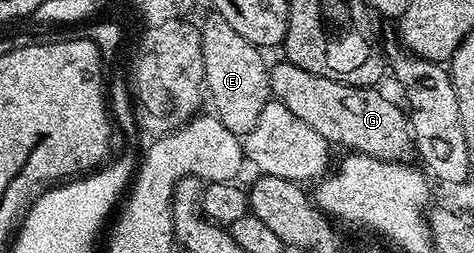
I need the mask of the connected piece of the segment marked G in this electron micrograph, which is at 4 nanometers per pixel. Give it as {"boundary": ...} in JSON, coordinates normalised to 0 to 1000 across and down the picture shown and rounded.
{"boundary":[[[601,237],[584,241],[568,273],[572,308],[574,379],[591,395],[616,451],[627,455],[646,494],[669,514],[671,530],[694,573],[722,577],[738,601],[759,601],[800,632],[859,636],[873,601],[873,526],[859,447],[844,435],[819,383],[810,379],[797,348],[768,348],[738,340],[717,316],[692,312],[679,296],[656,292]]]}

